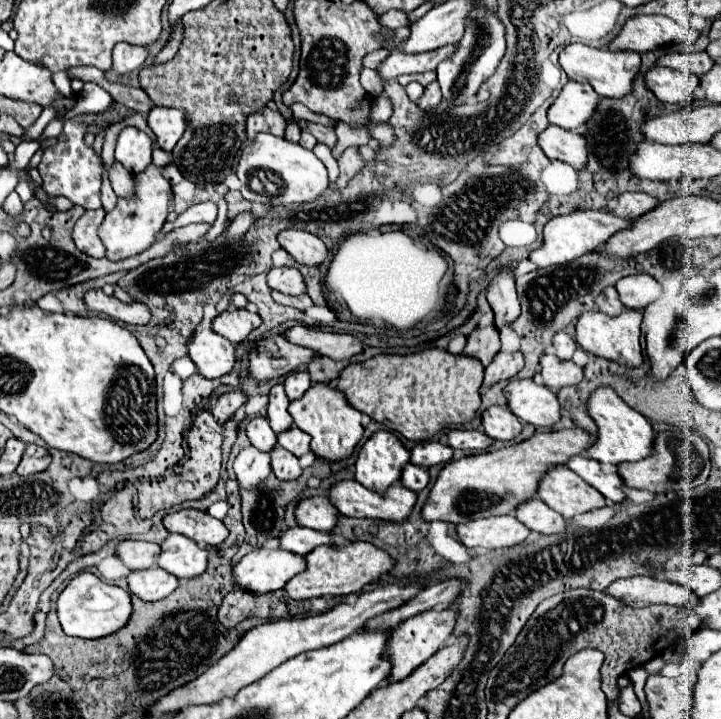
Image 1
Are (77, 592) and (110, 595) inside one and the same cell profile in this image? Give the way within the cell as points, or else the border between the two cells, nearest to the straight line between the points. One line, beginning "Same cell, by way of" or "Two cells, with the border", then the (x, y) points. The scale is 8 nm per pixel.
Same cell, by way of (93, 581)

